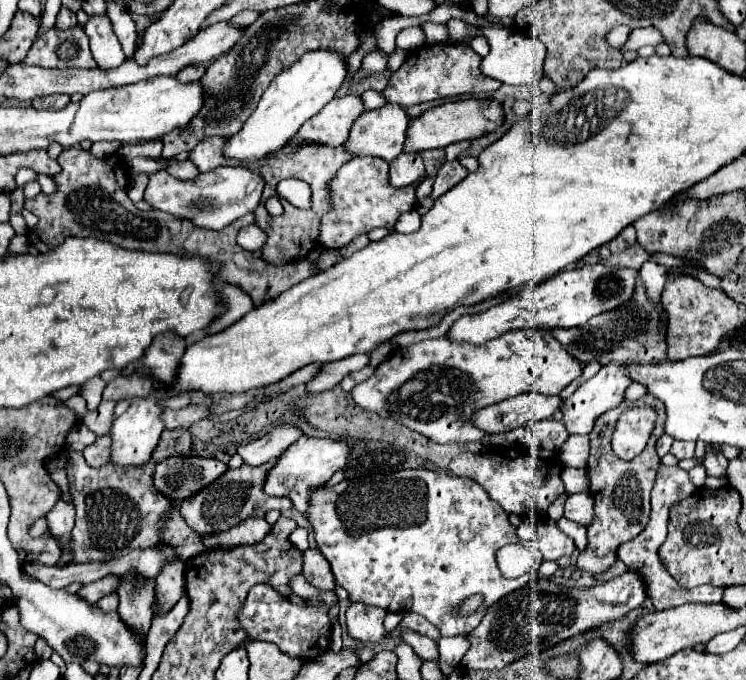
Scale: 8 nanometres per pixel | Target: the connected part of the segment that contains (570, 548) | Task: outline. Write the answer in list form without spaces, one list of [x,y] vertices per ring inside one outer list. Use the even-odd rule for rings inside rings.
[[[547,518],[537,526],[537,540],[545,560],[559,560],[563,556],[569,558],[577,550],[573,538],[563,534],[551,518]]]

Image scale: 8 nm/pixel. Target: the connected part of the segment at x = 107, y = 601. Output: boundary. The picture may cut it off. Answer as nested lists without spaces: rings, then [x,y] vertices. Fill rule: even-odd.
[[[107,594],[103,596],[97,606],[103,610],[103,612],[115,612],[117,610],[117,604],[119,604],[119,596],[117,594]]]

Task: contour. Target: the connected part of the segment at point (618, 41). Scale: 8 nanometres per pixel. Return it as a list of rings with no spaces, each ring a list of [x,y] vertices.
[[[619,26],[619,28],[615,28],[615,30],[611,30],[611,32],[607,34],[607,42],[609,42],[613,48],[623,48],[623,44],[627,42],[629,32],[631,32],[631,28]]]

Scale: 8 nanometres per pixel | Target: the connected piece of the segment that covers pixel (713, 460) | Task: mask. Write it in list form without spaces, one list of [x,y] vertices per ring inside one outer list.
[[[707,446],[707,454],[705,454],[705,460],[703,460],[703,466],[705,466],[709,476],[715,476],[715,478],[725,480],[725,478],[727,478],[728,462],[729,461],[725,456],[721,456],[721,454],[713,454],[711,448]]]

